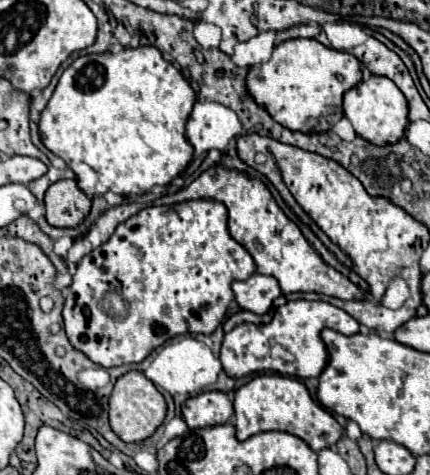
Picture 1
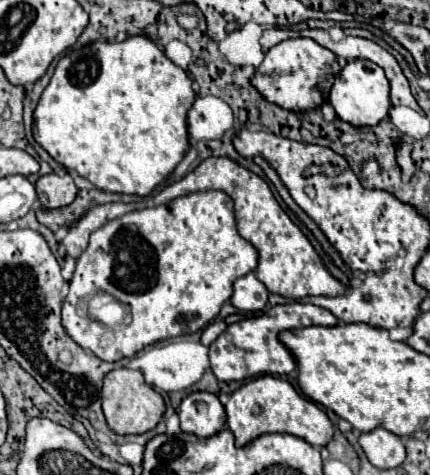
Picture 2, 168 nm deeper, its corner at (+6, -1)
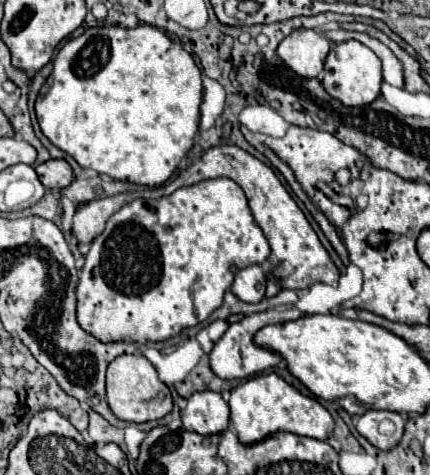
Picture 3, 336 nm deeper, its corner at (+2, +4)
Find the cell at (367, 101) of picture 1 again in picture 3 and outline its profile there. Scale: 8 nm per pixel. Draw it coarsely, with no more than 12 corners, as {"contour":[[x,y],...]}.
{"contour":[[368,46],[330,48],[322,86],[344,106],[380,96],[382,64]]}

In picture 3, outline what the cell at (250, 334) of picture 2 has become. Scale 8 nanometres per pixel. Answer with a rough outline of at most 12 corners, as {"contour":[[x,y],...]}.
{"contour":[[264,310],[228,326],[214,344],[210,368],[218,378],[250,378],[282,358],[252,342],[266,324],[304,316]]}

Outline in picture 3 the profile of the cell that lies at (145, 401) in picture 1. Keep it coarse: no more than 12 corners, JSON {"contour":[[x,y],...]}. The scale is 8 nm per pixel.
{"contour":[[136,352],[110,362],[106,394],[126,422],[160,420],[170,388]]}

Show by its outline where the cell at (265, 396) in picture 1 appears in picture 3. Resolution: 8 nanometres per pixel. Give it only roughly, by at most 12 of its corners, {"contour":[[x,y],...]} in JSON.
{"contour":[[274,372],[234,388],[242,444],[274,432],[328,440],[330,412]]}

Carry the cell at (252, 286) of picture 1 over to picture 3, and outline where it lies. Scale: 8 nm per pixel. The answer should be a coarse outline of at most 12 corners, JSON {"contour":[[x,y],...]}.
{"contour":[[258,264],[232,268],[232,292],[244,302],[260,302],[266,276]]}

